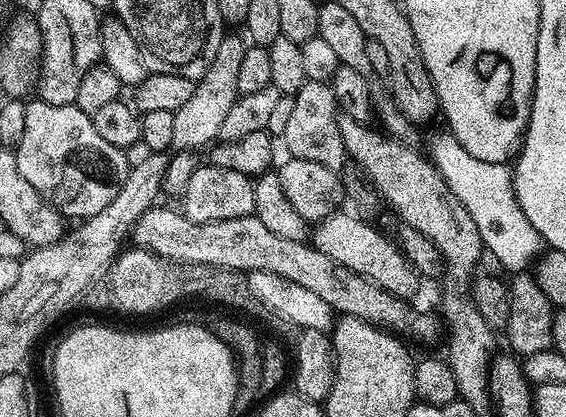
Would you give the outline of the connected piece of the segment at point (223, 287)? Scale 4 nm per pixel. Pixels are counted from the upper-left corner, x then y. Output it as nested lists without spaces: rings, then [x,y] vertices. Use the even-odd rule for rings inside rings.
[[[137,247],[123,250],[100,275],[82,291],[80,303],[98,311],[114,307],[130,315],[156,313],[182,299],[196,295],[208,297],[214,303],[223,303],[252,317],[267,316],[264,305],[249,292],[245,272],[224,269],[222,266],[171,261]]]

